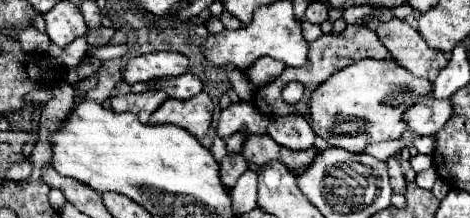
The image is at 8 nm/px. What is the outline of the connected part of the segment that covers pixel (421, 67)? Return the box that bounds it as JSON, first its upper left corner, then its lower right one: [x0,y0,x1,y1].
[377,18,449,82]

